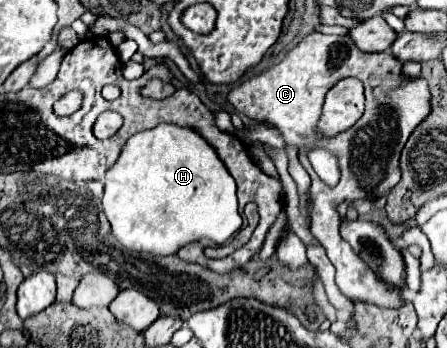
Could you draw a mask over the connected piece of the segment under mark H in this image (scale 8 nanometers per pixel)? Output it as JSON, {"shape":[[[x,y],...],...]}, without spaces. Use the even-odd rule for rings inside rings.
{"shape":[[[159,124],[151,130],[135,134],[121,148],[117,162],[105,174],[103,210],[111,222],[113,236],[125,248],[169,256],[177,254],[181,246],[201,238],[213,240],[215,244],[225,244],[241,228],[235,190],[233,176],[217,156],[215,148],[209,148],[209,144],[203,140],[203,136],[199,136],[193,128]]]}

